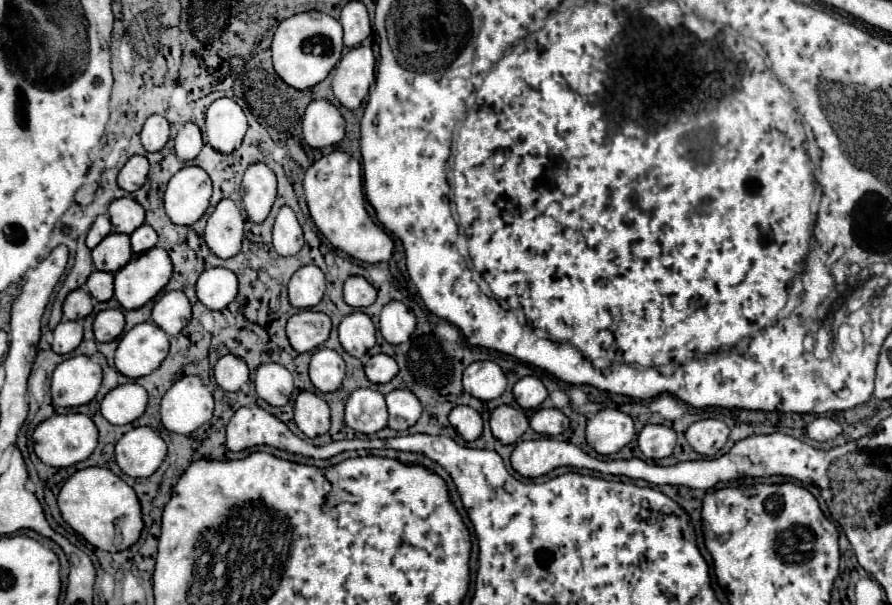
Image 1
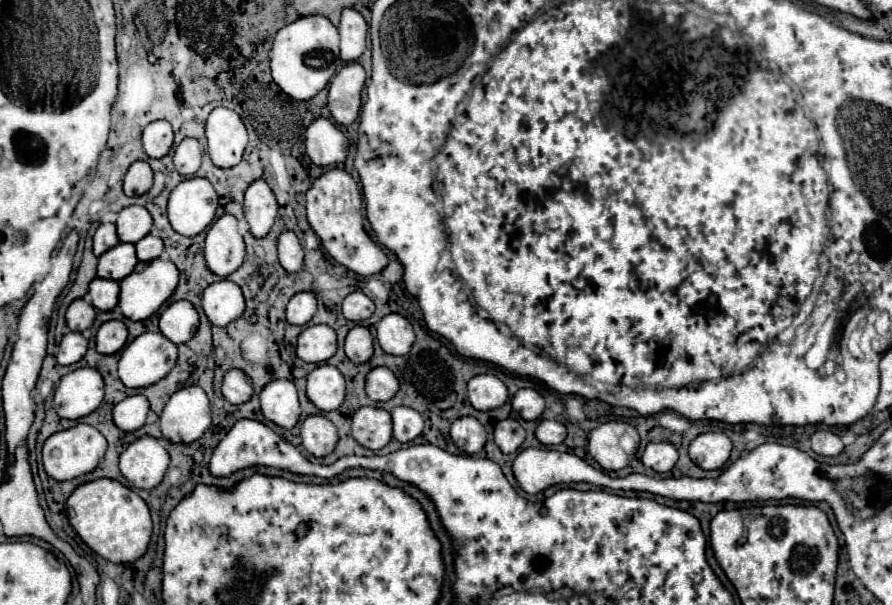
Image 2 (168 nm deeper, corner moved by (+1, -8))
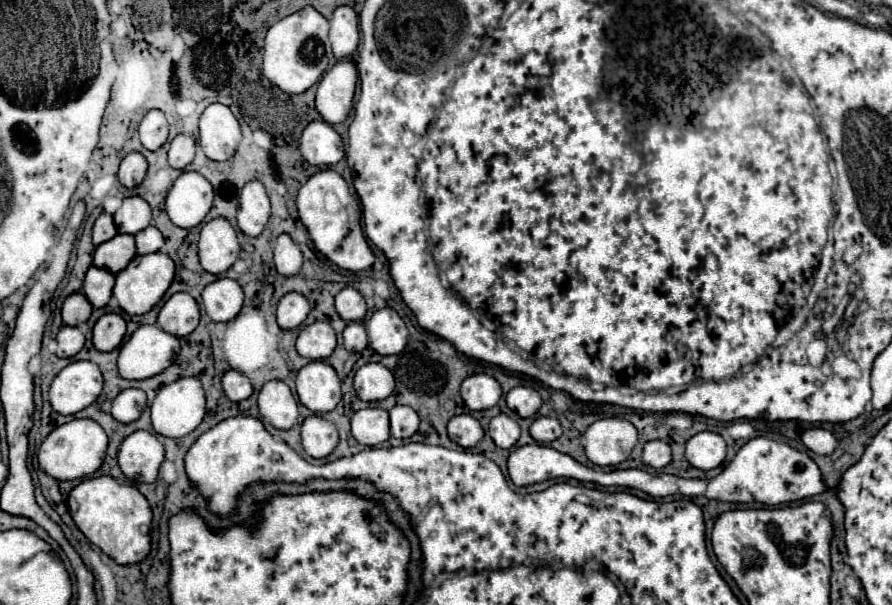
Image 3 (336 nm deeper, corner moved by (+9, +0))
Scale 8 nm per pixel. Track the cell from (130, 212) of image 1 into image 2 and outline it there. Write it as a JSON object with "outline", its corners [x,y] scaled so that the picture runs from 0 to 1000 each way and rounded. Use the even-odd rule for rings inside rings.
{"outline":[[[142,340],[133,350],[129,374],[131,374],[131,387],[133,387],[136,400],[151,403],[169,383],[172,360],[169,360],[167,347],[160,340]]]}

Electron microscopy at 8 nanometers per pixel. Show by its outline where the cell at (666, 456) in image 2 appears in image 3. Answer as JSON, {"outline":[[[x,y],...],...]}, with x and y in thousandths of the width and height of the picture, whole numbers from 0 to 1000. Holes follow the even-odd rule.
{"outline":[[[730,727],[721,737],[721,767],[732,774],[746,774],[752,764],[752,740],[743,727]]]}

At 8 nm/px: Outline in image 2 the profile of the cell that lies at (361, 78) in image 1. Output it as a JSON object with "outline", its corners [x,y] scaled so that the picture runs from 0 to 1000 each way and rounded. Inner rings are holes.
{"outline":[[[402,102],[385,109],[369,136],[367,179],[378,205],[396,205],[405,179],[405,149],[409,139],[409,116]]]}

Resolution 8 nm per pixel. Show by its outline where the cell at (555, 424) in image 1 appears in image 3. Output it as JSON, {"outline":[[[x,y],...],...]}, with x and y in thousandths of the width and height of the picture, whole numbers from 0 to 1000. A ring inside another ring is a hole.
{"outline":[[[602,688],[600,698],[595,701],[593,707],[595,721],[602,727],[602,731],[620,731],[629,721],[629,701],[624,691],[613,691],[613,688]]]}

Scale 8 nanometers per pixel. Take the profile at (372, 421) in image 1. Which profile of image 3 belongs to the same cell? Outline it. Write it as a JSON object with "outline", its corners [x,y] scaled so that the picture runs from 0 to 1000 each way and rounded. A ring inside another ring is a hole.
{"outline":[[[405,674],[393,691],[393,714],[402,734],[423,737],[438,721],[436,684],[427,674]]]}

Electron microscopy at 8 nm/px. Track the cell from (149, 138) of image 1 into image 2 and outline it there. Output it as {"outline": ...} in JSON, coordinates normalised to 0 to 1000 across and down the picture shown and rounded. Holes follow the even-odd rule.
{"outline":[[[174,198],[160,215],[160,245],[167,261],[183,261],[194,241],[194,212],[187,198]]]}

